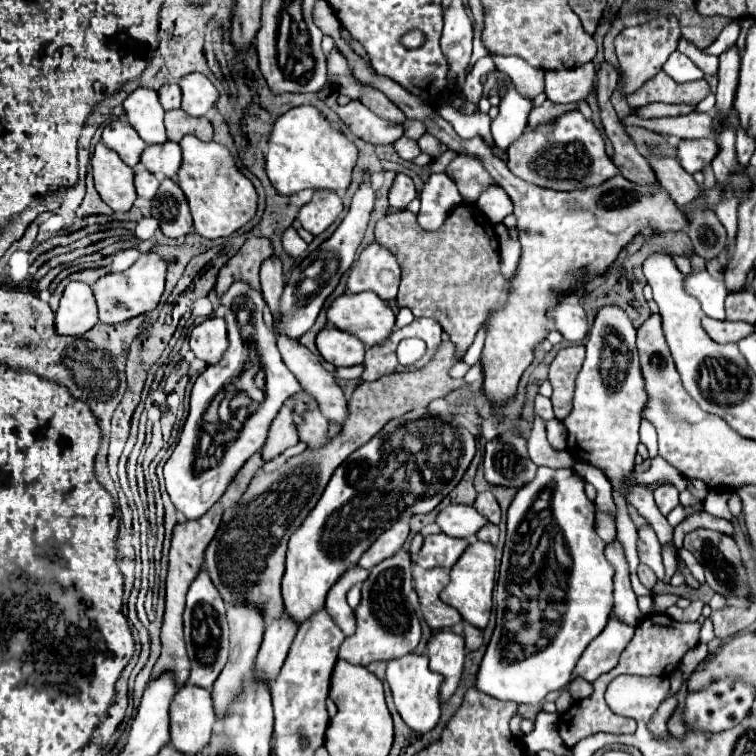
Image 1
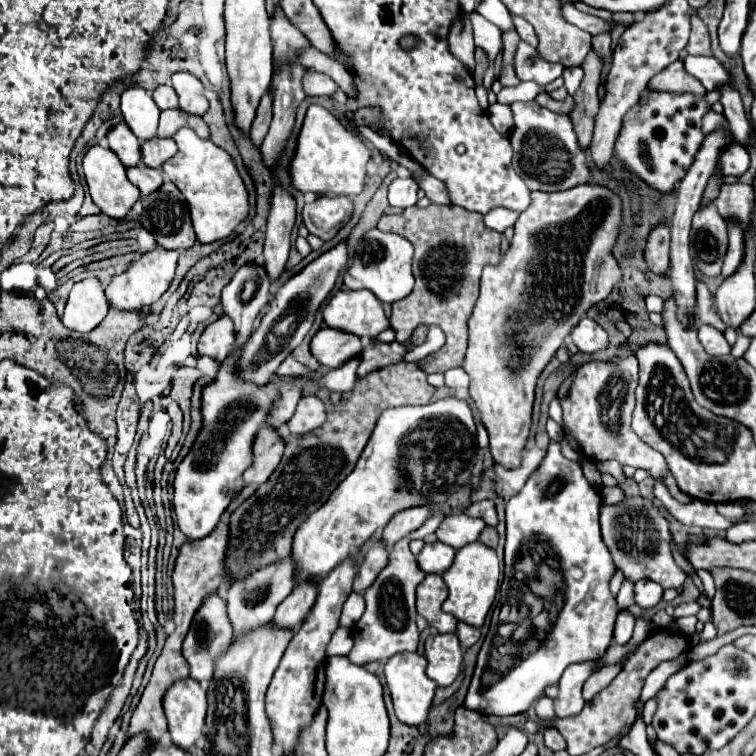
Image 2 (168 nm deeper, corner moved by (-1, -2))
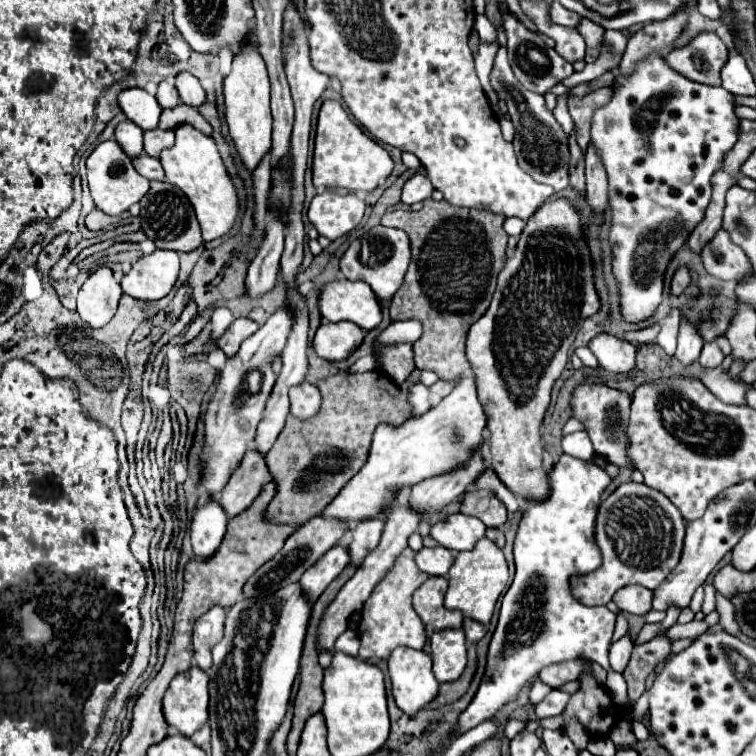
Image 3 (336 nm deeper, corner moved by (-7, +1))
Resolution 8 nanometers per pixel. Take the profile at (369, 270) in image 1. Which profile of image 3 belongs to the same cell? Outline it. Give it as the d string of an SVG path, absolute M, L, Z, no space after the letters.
M372 227L362 239L354 239L346 253L340 259L340 269L346 279L350 281L366 281L378 299L392 299L394 293L400 289L406 269L410 263L410 241L408 235L400 229L390 227Z

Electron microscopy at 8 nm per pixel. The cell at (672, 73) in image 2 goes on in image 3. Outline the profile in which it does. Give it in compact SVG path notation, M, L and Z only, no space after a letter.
M698 33L688 45L672 49L666 57L668 65L684 77L704 83L720 85L720 69L728 61L728 49L716 33Z

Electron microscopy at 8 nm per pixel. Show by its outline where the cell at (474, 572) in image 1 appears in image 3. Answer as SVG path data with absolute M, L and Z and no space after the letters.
M482 537L472 551L462 551L456 555L454 565L446 573L446 579L448 579L448 591L444 597L444 605L448 609L458 609L466 617L472 617L480 623L488 623L492 619L500 593L506 589L508 565L502 549L496 547L496 543Z

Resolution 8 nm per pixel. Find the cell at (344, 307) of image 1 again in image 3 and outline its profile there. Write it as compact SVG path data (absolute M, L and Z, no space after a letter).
M336 279L324 283L318 295L320 315L332 323L352 321L370 331L382 321L380 305L372 289L364 281Z

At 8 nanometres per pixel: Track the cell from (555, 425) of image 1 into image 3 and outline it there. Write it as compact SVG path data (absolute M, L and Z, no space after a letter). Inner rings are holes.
M562 455L558 465L550 471L550 497L542 503L530 503L528 511L522 515L513 546L516 577L502 598L498 623L490 641L486 673L476 697L458 717L452 737L458 737L478 723L492 719L512 697L520 693L526 683L540 673L542 667L578 657L588 657L608 672L605 685L612 694L613 703L618 708L627 709L624 718L631 720L633 704L628 699L627 683L622 674L612 671L609 663L610 637L614 631L616 613L606 607L586 607L578 603L572 597L568 583L572 573L588 573L600 567L600 549L594 543L594 521L602 491L610 485L610 481L612 479L608 473L594 461ZM536 579L540 583L538 591L542 597L542 607L536 609L534 627L530 623L528 627L522 627L526 621L516 615L516 609L522 607L522 597L534 587Z

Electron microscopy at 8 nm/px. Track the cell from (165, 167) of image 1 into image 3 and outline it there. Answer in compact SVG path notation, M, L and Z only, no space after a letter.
M152 129L144 133L144 151L152 157L158 157L162 149L170 147L174 143L174 131L162 131L162 129Z

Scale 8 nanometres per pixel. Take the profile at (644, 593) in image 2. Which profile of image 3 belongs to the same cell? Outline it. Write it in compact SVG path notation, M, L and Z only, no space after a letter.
M628 585L612 597L618 609L632 615L646 615L652 609L652 591L642 585Z

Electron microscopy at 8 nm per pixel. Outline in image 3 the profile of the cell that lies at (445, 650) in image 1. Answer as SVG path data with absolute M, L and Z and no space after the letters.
M462 629L434 631L430 637L434 675L438 683L456 681L466 667L466 641Z

